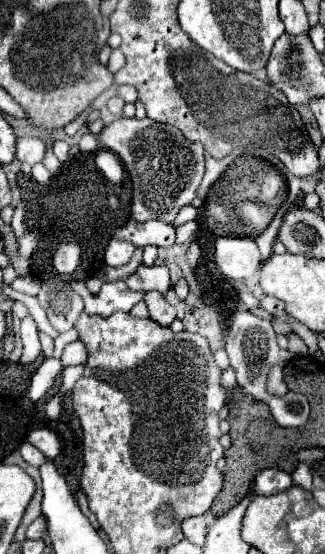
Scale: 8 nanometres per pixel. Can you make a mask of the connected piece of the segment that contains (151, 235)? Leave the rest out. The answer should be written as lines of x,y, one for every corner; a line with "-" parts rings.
129,220
123,228
115,230
113,238
125,238
139,248
147,244
157,246
157,248
169,248
175,244
175,228
171,224
163,224
157,220
151,220
151,222

